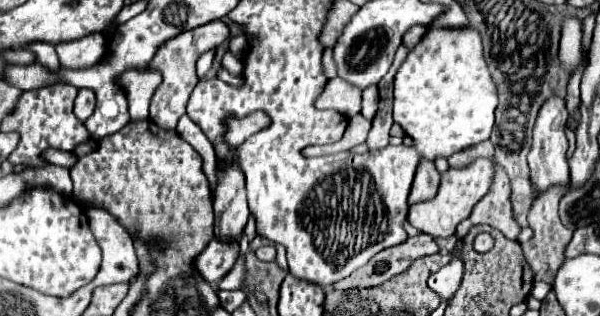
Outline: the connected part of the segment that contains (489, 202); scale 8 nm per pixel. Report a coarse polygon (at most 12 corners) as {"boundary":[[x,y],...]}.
{"boundary":[[498,164],[490,192],[458,224],[456,238],[476,224],[516,240],[510,180]]}

